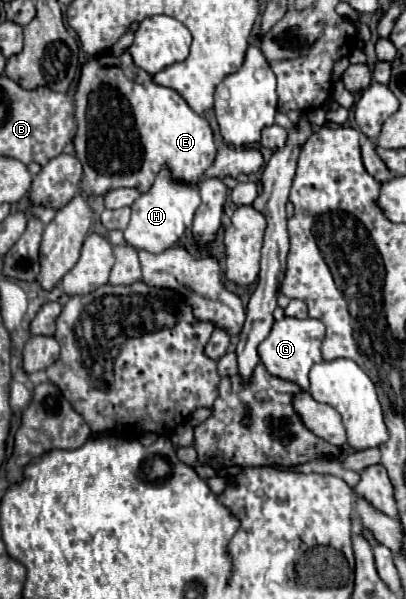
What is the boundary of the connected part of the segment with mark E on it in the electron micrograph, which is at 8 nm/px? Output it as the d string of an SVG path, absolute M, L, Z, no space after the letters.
M128 51L120 57L96 55L82 65L74 117L78 125L74 151L84 169L80 187L86 195L106 195L116 187L148 191L164 163L178 179L196 185L216 155L208 121L196 115L174 89L154 83L150 73L138 69Z

